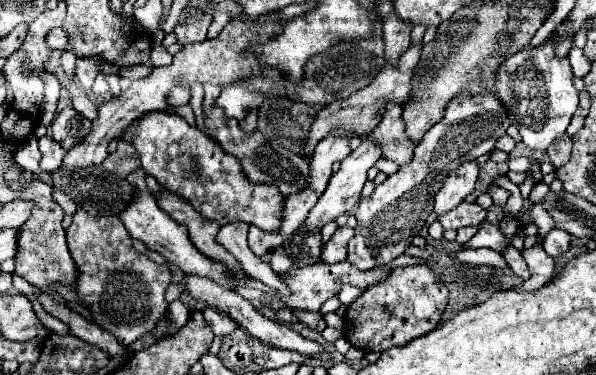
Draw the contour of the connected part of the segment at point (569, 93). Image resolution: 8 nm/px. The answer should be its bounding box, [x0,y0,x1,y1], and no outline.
[497,44,579,152]

